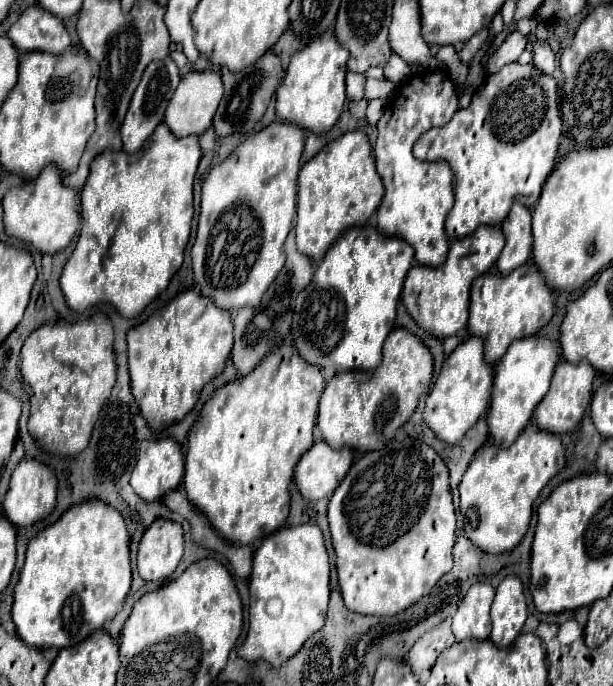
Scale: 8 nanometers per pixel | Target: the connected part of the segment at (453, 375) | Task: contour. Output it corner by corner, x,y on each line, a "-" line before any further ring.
468,337
444,361
442,371
426,399
424,421
446,443
458,443
464,433
480,419
490,405
490,387
494,383
492,367
484,361
482,339

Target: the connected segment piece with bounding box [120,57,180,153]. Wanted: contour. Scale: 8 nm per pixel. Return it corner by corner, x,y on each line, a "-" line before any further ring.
170,57
162,59
162,61
154,61
146,67
144,75
142,75
142,81
130,101
130,107
128,107
128,113
126,113
126,119
122,123
122,143
124,143
124,151
126,153
134,153
142,147
142,143
152,135
154,127
164,119
164,111
178,87
178,81
180,81
180,73
174,65
174,61

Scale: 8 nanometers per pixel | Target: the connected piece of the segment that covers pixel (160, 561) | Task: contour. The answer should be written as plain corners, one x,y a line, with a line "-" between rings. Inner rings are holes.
156,519
138,547
138,571
146,581
162,581
172,575
184,553
182,525

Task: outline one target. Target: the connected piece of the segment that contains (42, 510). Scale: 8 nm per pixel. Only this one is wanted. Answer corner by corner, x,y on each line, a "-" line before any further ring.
22,459
12,473
10,489
4,499
6,519
16,527
32,525
32,523
44,519
46,515
52,513
52,509
56,505
56,487
58,487
58,481
50,467
46,467
38,459

